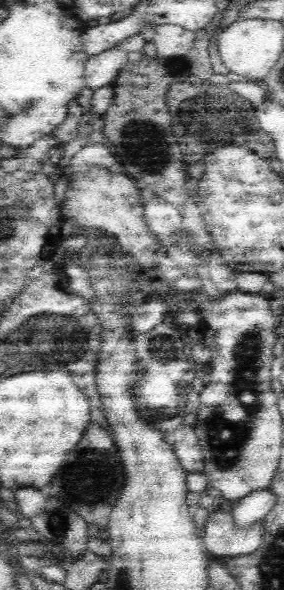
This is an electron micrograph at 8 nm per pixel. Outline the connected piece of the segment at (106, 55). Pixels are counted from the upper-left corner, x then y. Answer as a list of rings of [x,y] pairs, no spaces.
[[[142,35],[131,36],[110,50],[89,56],[84,70],[86,87],[96,91],[103,86],[111,87],[113,80],[120,74],[120,69],[130,62],[132,52],[142,53],[144,44],[146,41]]]

